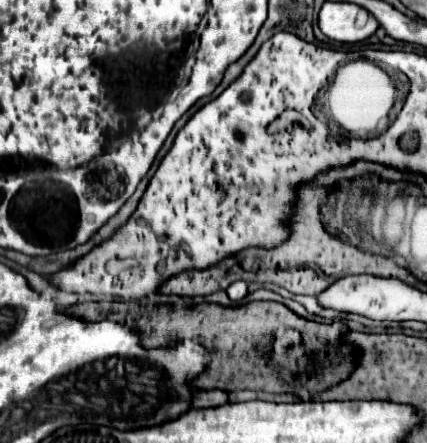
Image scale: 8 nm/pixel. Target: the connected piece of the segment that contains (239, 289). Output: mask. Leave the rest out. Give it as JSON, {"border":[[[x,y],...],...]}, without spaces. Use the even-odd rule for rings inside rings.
{"border":[[[232,282],[232,286],[228,286],[226,292],[232,302],[238,302],[248,294],[248,282]]]}

